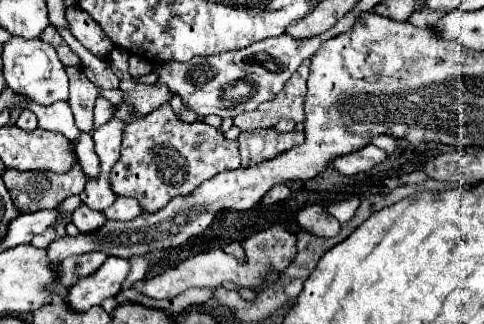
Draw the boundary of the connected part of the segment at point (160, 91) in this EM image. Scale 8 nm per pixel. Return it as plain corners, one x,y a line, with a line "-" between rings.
127,78
127,80
121,80
121,88
127,94
125,102
129,102
137,116
143,116
155,108
159,108
159,104
171,100
171,90
165,86
165,84
137,84
133,82
133,78

